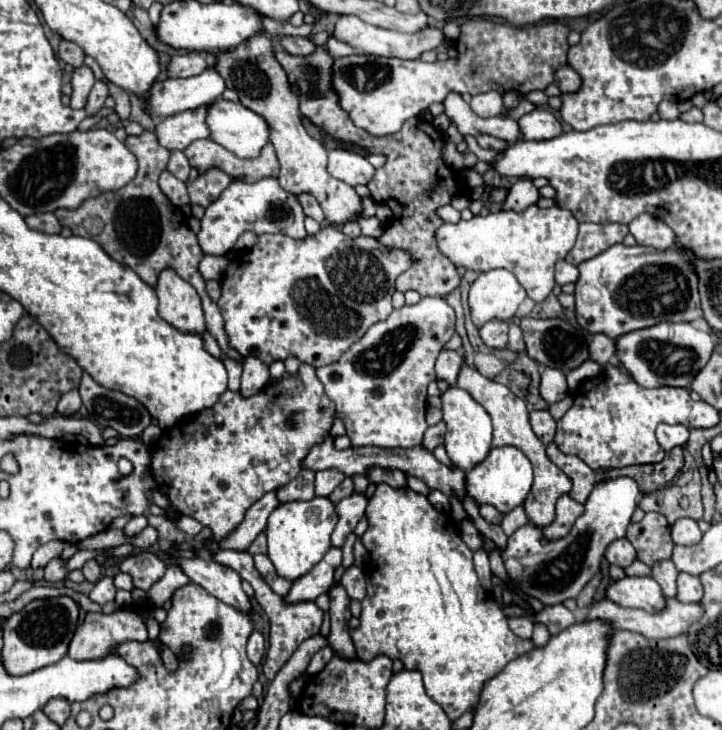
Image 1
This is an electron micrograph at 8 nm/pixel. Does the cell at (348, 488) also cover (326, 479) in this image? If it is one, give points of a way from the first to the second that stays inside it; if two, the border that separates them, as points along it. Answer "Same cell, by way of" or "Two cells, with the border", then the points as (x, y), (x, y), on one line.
Two cells, with the border (329, 498), (329, 495), (331, 495), (331, 493), (333, 493), (333, 491), (343, 482), (343, 479), (345, 479), (346, 476)

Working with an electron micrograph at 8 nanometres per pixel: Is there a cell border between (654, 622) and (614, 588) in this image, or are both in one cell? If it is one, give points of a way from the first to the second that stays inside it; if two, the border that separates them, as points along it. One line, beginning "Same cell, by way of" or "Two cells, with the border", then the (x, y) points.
Two cells, with the border (605, 598), (621, 607), (642, 609), (649, 613), (656, 613), (663, 609), (666, 598)

